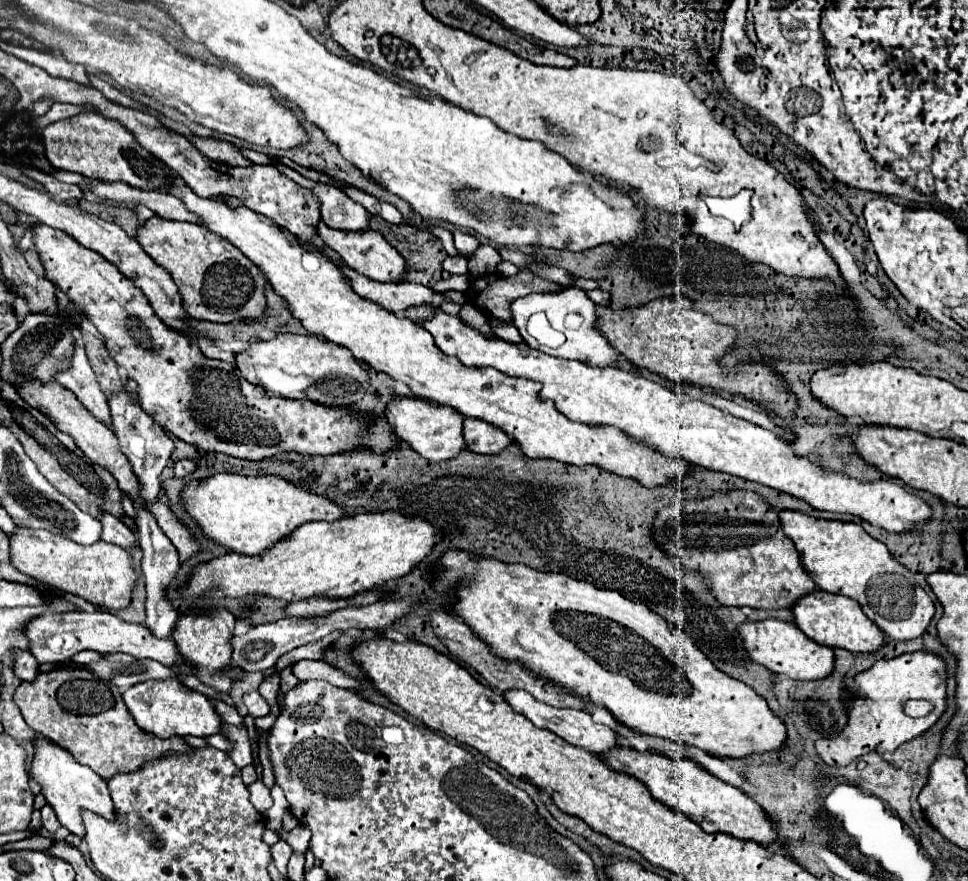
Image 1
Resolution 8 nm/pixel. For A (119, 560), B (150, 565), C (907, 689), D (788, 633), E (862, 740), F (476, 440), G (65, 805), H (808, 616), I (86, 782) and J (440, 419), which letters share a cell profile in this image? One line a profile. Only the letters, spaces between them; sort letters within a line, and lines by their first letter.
A
B
C E
D
F
G I
H
J

